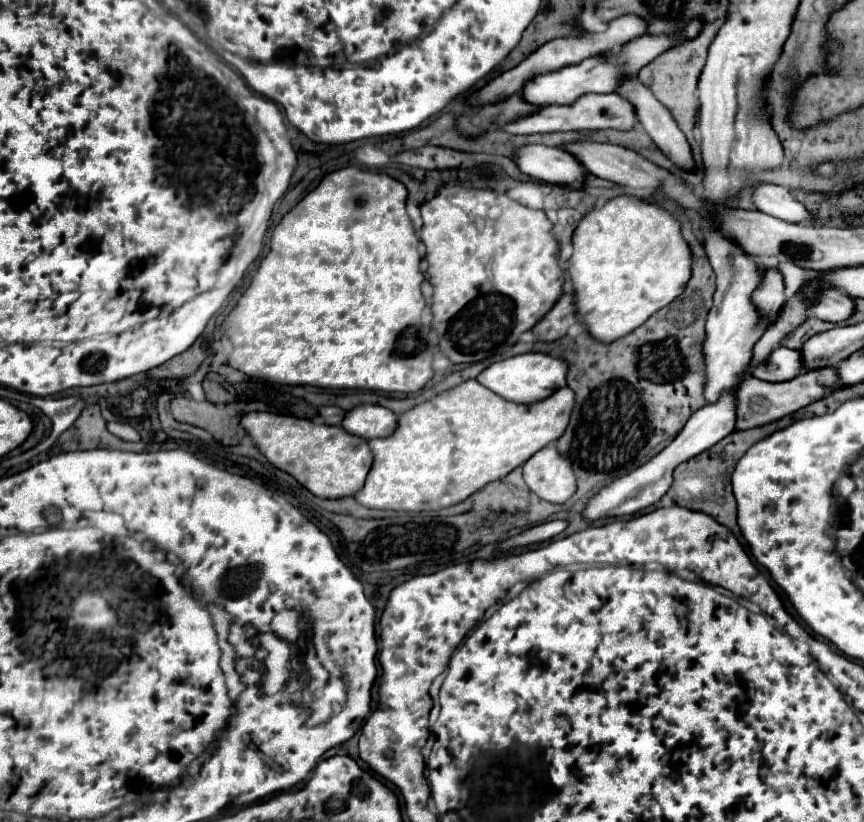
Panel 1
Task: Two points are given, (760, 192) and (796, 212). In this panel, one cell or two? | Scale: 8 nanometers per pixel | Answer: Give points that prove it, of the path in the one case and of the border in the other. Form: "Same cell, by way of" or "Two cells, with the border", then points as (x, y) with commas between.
Same cell, by way of (778, 200)

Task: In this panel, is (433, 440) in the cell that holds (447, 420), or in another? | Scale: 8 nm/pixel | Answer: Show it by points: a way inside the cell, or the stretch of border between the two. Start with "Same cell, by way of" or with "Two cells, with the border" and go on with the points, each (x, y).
Same cell, by way of (442, 430)

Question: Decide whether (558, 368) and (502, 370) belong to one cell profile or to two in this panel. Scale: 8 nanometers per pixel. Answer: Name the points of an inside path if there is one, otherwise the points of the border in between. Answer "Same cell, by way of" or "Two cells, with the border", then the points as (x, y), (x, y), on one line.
Same cell, by way of (556, 370)

